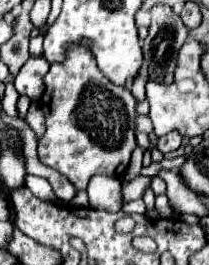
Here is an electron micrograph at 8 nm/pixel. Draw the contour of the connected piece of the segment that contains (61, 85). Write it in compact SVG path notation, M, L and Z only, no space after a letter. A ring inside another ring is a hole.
M71 45L65 61L55 61L43 77L45 93L41 105L47 131L39 141L39 159L63 173L77 191L85 191L93 175L121 177L137 147L135 97L121 85L113 85L93 61L85 47Z

